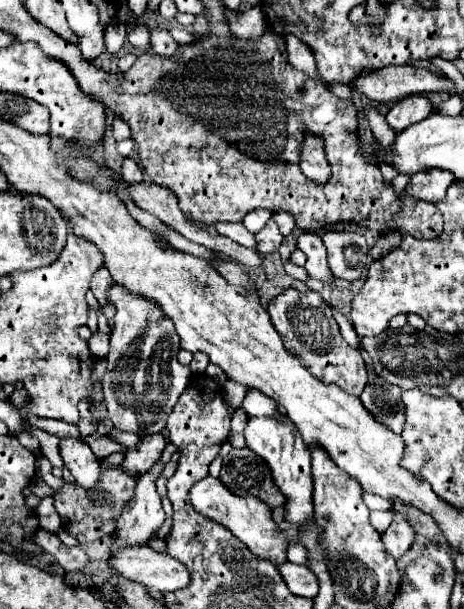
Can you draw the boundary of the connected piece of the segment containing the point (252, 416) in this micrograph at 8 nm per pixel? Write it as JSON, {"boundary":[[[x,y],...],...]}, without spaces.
{"boundary":[[[246,390],[246,396],[242,400],[242,410],[248,416],[248,426],[244,430],[248,448],[254,450],[258,456],[262,456],[270,464],[274,484],[288,498],[284,504],[286,520],[302,526],[304,522],[308,522],[314,516],[310,448],[304,444],[302,436],[298,436],[298,428],[294,428],[294,424],[290,424],[290,418],[282,416],[278,412],[278,406],[274,404],[274,400],[270,400],[270,396],[266,396],[262,392]]]}

